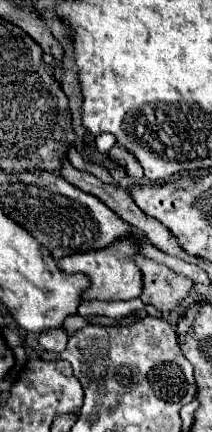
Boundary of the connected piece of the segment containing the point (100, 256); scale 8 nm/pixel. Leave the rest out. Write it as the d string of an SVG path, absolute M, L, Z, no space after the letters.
M132 239L116 241L106 249L100 249L96 253L76 253L72 257L64 257L58 261L62 273L74 275L82 273L88 277L90 287L82 293L82 301L124 301L140 297L142 293L142 275L140 269L134 263L134 255L138 255L138 247Z

